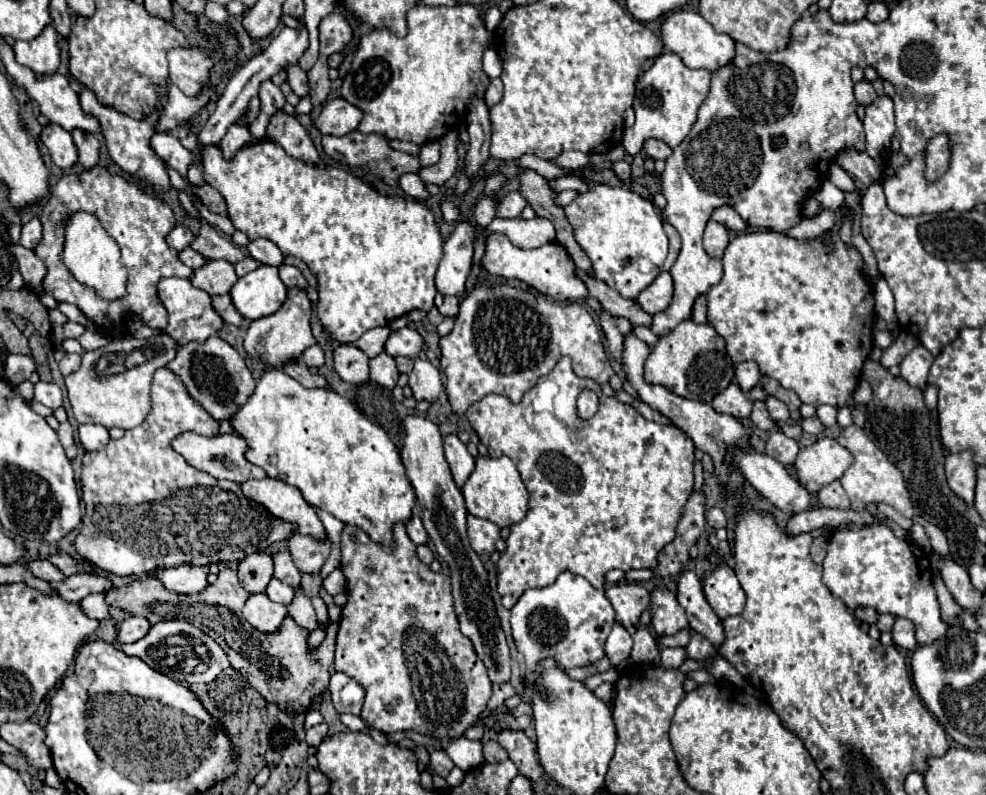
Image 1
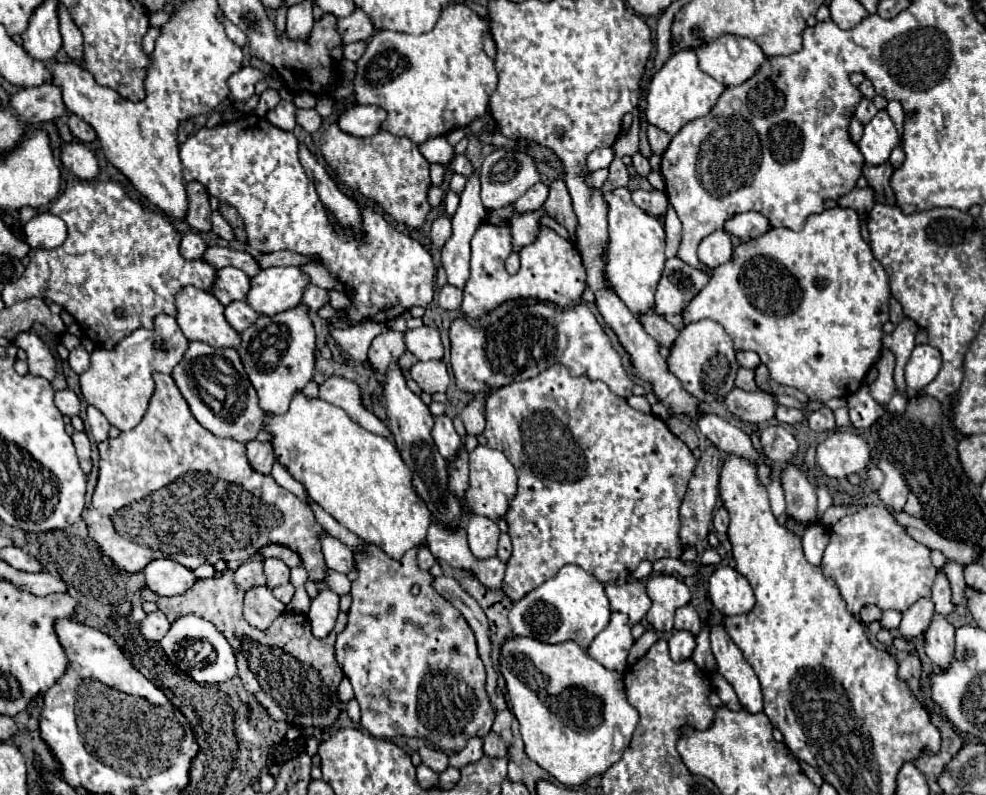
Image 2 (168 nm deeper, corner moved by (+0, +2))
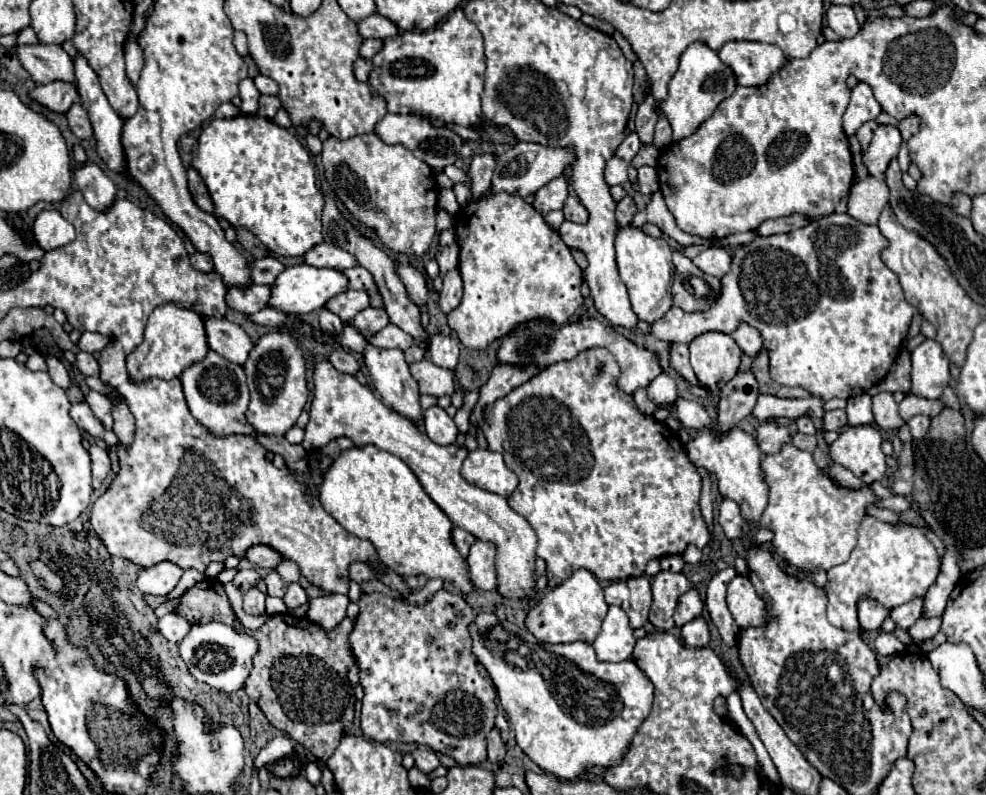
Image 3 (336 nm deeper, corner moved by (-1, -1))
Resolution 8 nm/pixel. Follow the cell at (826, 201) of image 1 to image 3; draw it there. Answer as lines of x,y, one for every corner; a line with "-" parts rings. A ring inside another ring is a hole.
878,125
870,145
862,151
862,163
872,177
880,179
880,175
886,171
888,163
898,155
900,143
902,143
902,137
896,127

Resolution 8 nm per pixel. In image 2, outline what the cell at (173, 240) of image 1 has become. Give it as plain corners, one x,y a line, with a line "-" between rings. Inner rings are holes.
189,232
189,234
183,236
183,240
181,240
181,254
187,260
199,260
199,258
203,258
205,250
207,250
207,244
201,240
199,234

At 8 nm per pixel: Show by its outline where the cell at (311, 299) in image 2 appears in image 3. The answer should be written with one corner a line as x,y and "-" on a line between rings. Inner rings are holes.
344,291
344,293
338,293
336,297
328,299
328,303
324,305
324,309
336,313
342,321
348,321
348,319
354,319
354,315
362,309
366,309
370,303
368,303
368,295
366,291

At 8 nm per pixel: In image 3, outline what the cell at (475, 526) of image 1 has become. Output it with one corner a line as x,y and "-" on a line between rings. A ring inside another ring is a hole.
476,539
468,555
470,581
482,591
496,589
496,545

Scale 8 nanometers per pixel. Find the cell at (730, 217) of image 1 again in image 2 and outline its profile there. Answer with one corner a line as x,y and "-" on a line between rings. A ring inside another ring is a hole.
745,212
745,214
737,214
733,216
727,224
725,230
729,234
735,234
743,240
751,240
751,238
759,238
761,234
765,234
769,230
769,222
763,214
759,212

